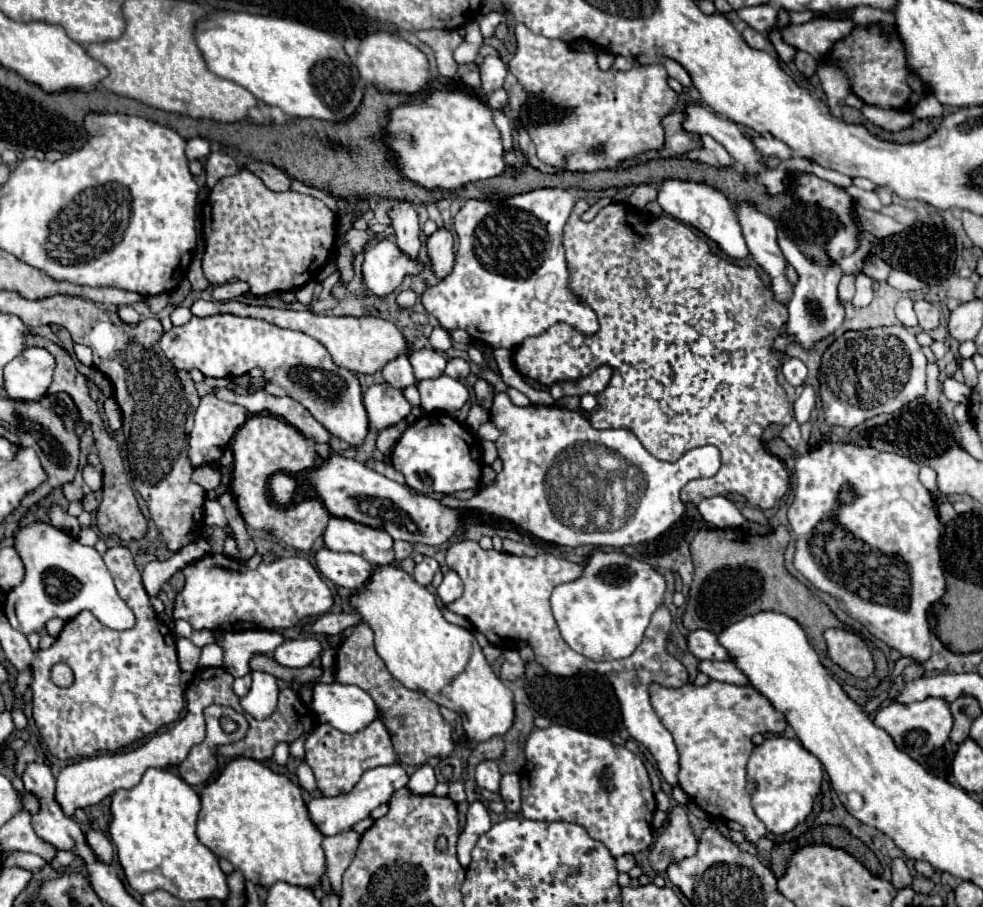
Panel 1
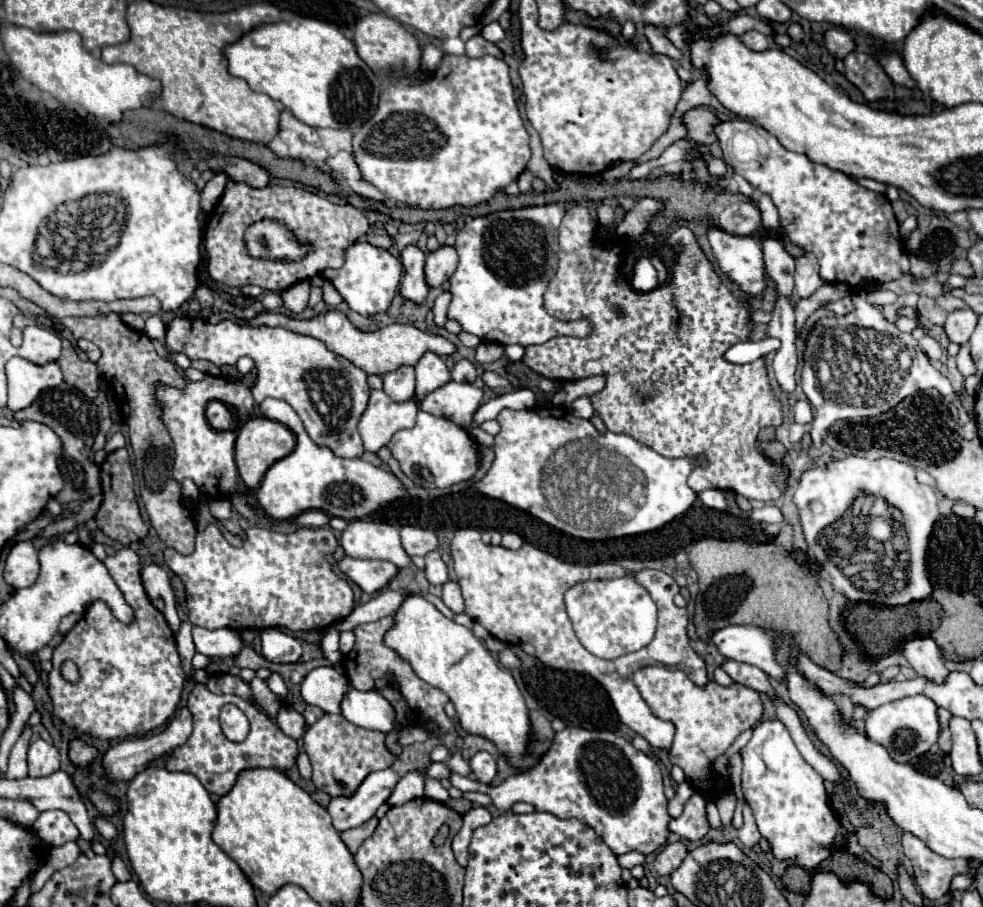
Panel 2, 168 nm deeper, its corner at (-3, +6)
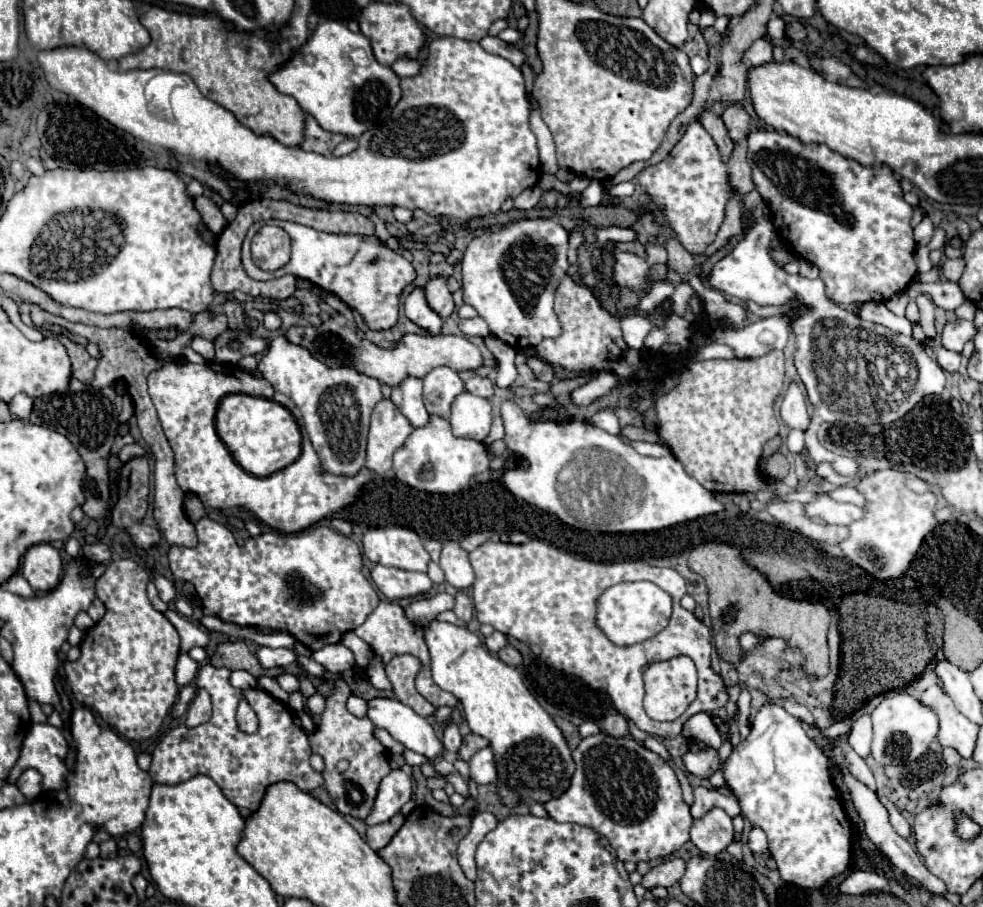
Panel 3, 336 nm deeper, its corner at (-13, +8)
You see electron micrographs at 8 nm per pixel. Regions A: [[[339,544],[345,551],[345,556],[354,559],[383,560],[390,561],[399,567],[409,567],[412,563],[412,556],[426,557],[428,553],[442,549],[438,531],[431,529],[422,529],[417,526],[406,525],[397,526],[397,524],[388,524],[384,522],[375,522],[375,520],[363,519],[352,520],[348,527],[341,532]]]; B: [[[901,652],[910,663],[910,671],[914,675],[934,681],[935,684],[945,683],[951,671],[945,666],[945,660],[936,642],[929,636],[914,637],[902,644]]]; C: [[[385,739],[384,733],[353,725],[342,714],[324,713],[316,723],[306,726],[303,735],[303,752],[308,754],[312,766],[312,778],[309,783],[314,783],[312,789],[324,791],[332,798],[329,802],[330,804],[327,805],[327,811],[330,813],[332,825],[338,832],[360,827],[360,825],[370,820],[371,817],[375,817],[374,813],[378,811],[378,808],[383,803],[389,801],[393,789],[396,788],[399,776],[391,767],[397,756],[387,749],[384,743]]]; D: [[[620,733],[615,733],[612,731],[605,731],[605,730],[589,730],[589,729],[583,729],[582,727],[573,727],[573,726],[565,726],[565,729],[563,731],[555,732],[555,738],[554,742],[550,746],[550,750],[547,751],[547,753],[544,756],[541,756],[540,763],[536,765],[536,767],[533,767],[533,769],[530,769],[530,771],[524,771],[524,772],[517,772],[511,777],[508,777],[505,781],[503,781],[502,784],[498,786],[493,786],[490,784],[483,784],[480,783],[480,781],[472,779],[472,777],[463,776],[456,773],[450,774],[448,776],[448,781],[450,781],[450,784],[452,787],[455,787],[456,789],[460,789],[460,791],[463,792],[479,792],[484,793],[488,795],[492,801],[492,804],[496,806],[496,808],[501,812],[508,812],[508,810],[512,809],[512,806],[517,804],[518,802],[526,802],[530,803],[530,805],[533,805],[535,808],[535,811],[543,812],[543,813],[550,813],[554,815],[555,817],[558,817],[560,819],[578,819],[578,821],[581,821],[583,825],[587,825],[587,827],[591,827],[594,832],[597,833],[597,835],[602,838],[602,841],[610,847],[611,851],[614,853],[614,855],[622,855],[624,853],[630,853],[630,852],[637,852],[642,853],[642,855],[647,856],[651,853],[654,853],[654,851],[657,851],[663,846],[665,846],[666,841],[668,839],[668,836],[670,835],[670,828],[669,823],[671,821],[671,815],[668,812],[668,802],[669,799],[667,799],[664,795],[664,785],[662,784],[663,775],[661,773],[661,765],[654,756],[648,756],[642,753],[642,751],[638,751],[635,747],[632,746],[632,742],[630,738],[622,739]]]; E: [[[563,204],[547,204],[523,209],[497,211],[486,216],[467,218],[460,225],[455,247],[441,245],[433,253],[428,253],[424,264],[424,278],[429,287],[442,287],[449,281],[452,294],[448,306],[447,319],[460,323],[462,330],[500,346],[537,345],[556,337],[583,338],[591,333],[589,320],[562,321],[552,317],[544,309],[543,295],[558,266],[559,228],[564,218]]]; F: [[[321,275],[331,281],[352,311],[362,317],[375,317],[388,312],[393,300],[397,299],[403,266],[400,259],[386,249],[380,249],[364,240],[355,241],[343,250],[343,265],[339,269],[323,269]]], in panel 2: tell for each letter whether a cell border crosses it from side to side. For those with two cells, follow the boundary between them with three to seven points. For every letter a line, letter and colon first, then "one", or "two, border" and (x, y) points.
A: two, border (400, 527), (401, 547), (411, 556)
B: one
C: two, border (390, 768), (372, 771), (350, 796), (341, 795), (332, 798)
D: one
E: two, border (455, 247), (457, 264), (449, 280)
F: one

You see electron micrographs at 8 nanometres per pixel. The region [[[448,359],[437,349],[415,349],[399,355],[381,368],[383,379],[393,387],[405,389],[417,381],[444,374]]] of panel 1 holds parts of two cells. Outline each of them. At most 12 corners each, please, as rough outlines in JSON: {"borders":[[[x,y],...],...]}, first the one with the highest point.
{"borders":[[[437,349],[408,351],[415,379],[444,374],[448,363]],[[407,353],[380,370],[385,382],[405,389],[417,383]]]}

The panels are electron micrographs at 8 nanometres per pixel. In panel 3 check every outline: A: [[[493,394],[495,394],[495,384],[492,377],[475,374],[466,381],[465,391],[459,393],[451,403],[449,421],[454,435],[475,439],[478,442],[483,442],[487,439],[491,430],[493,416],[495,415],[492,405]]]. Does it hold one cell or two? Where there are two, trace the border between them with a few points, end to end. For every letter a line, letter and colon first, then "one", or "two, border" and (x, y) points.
A: two, border (465, 390), (478, 396), (491, 400)

